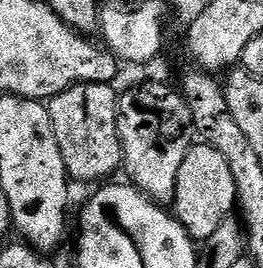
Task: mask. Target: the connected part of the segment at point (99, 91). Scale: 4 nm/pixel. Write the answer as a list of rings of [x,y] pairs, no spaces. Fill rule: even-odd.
[[[92,83],[91,85],[71,85],[70,88],[50,98],[48,102],[48,108],[50,110],[50,118],[52,119],[52,127],[56,131],[56,143],[60,143],[60,156],[64,158],[64,167],[67,173],[70,174],[71,178],[75,182],[78,181],[98,181],[94,183],[102,183],[110,177],[114,172],[123,168],[122,163],[122,144],[120,143],[120,135],[118,134],[118,98],[119,94],[114,93],[115,86],[113,84],[101,85],[100,83]]]

